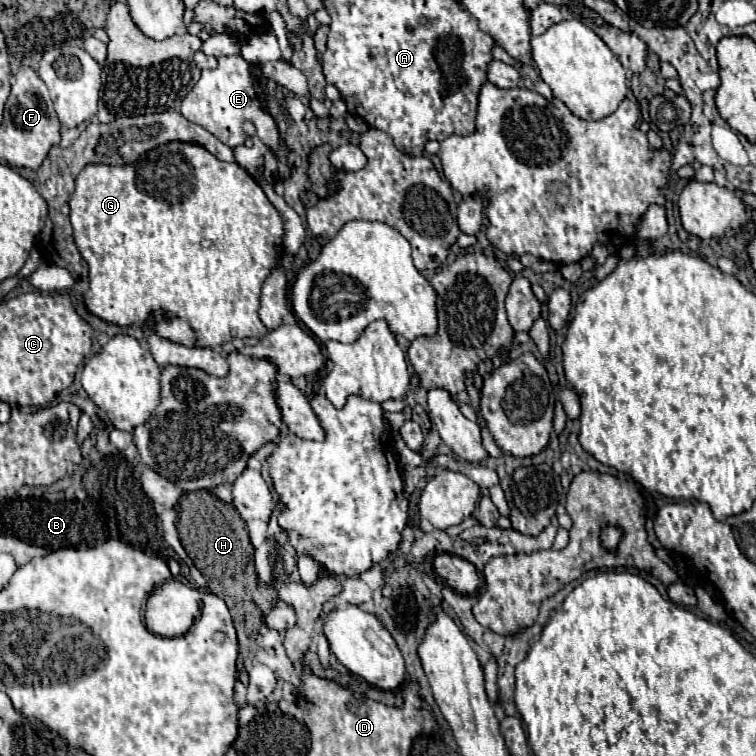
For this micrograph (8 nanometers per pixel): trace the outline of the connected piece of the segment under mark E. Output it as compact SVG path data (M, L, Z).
M240 56L218 58L218 68L202 70L200 80L194 84L194 88L188 92L188 96L182 100L182 116L190 122L204 126L210 134L214 134L220 142L224 142L230 148L244 144L242 124L248 120L256 126L256 136L272 152L278 152L280 142L282 142L280 130L276 126L276 120L270 116L270 112L266 108L262 108L262 96L264 96L264 88L258 80L254 80L250 62L246 62Z

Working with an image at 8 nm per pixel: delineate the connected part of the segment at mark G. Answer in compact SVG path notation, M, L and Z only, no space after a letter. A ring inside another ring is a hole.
M166 142L158 148L142 154L132 164L122 166L110 166L110 164L88 164L76 178L76 188L70 198L70 220L74 226L74 244L78 246L82 258L88 264L88 290L84 292L84 306L90 314L98 316L100 320L116 326L140 326L142 330L152 330L160 338L182 344L182 346L196 346L196 348L218 348L230 340L250 338L250 336L264 336L266 328L262 328L262 322L258 318L258 296L262 282L278 262L278 256L282 252L282 234L284 226L280 220L280 214L266 198L260 184L238 164L228 164L212 156L206 148L192 142ZM162 310L164 316L160 320L154 320L152 316Z

